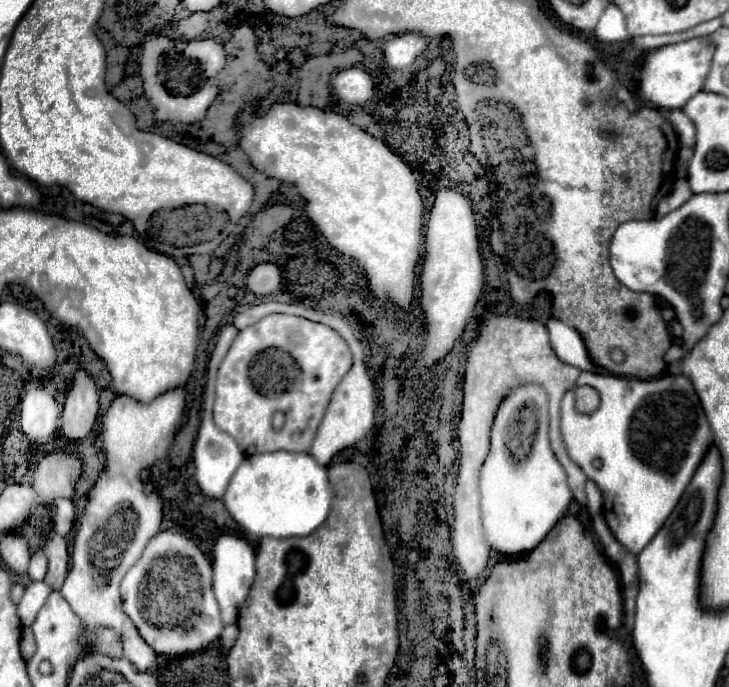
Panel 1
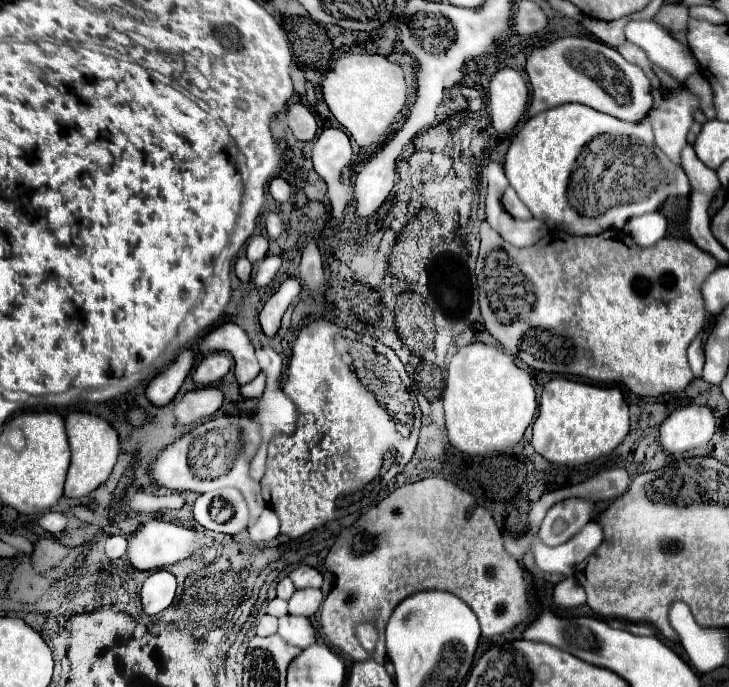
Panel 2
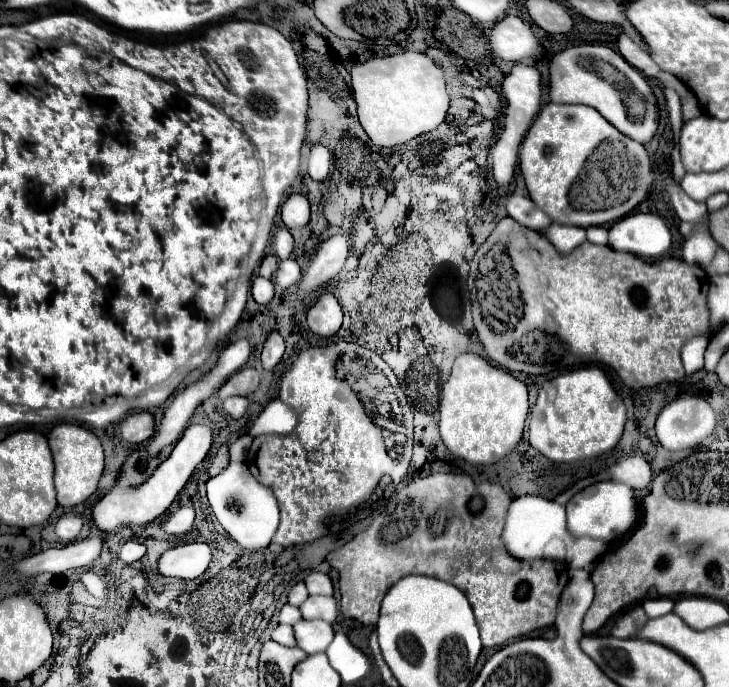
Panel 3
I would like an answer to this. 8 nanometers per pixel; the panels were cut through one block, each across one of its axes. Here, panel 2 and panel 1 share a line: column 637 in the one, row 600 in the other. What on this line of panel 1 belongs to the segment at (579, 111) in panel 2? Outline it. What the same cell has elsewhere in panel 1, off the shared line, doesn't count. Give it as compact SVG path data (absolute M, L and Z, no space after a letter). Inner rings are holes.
M164 530L150 538L150 542L146 544L146 552L142 552L138 564L134 564L122 578L120 596L124 612L136 624L144 642L152 652L156 652L156 656L164 660L174 660L192 652L206 650L214 640L218 640L222 632L220 608L212 594L212 564L200 550L200 546L178 530Z

